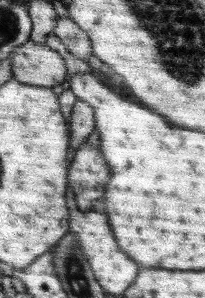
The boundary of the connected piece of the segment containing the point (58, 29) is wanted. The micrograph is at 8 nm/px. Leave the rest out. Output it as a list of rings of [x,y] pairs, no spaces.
[[[57,16],[57,24],[53,28],[53,33],[75,57],[87,60],[94,54],[90,37],[71,17]]]

